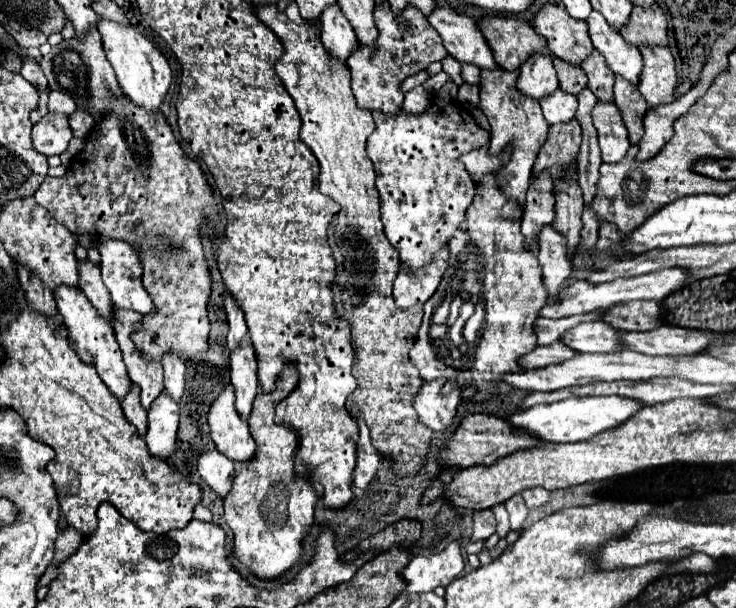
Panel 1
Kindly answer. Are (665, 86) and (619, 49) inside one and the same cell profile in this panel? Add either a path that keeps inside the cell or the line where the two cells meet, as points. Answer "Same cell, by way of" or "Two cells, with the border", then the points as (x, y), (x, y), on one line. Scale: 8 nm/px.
Two cells, with the border (638, 47), (638, 49), (641, 51), (642, 59), (644, 62), (640, 77), (640, 84), (638, 88)

